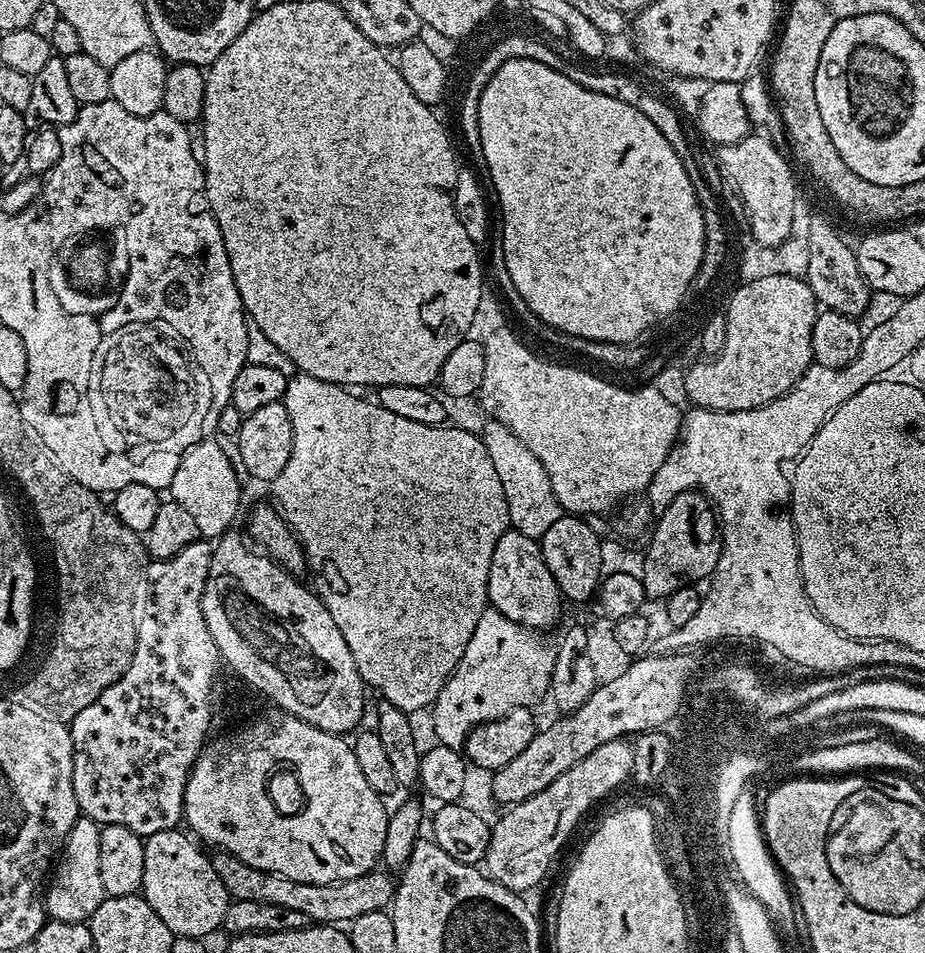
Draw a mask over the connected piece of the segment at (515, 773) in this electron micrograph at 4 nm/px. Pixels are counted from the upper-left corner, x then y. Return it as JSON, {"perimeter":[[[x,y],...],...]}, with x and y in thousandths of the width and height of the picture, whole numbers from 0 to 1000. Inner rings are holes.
{"perimeter":[[[702,686],[684,692],[680,701],[657,715],[645,717],[644,723],[629,741],[606,750],[592,766],[581,767],[578,774],[547,804],[535,807],[532,835],[541,846],[563,844],[569,837],[590,829],[599,816],[612,812],[616,804],[629,800],[634,791],[642,791],[646,783],[678,773],[678,768],[701,768],[717,765],[732,754],[744,717],[748,714],[748,693],[744,686]]]}

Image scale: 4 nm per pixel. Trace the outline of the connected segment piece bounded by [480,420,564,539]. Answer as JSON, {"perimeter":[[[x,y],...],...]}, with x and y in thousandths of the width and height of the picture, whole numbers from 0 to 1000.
{"perimeter":[[[533,441],[525,443],[523,453],[520,452],[519,459],[525,468],[526,475],[530,476],[534,493],[537,494],[547,517],[550,551],[557,557],[569,560],[570,563],[583,566],[610,539],[598,516],[598,511],[595,510],[594,498],[590,497],[586,485],[549,448]]]}

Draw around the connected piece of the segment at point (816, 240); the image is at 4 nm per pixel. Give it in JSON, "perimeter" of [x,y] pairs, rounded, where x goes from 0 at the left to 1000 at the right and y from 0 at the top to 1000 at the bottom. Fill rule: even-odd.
{"perimeter":[[[882,229],[876,237],[875,260],[875,281],[871,293],[883,320],[896,327],[915,329],[922,334],[933,333],[932,329],[937,325],[938,318],[945,314],[945,307],[928,283],[922,257],[920,255],[917,257],[904,244],[902,236]]]}

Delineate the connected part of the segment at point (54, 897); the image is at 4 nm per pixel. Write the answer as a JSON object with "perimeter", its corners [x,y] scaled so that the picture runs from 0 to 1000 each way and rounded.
{"perimeter":[[[88,855],[80,863],[48,936],[48,955],[55,964],[63,967],[92,969],[99,964],[102,955],[106,955],[108,948],[114,944],[110,909],[106,906],[108,870],[109,866],[103,865],[96,856]]]}

